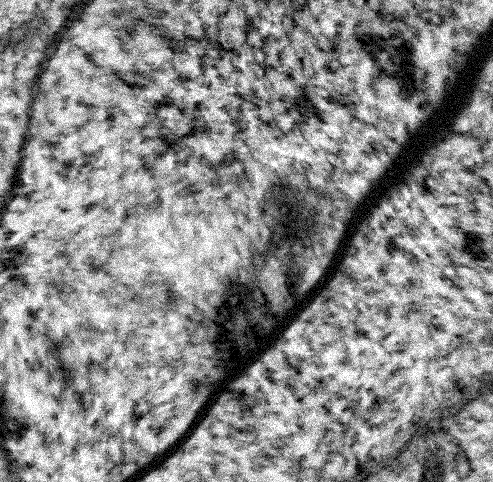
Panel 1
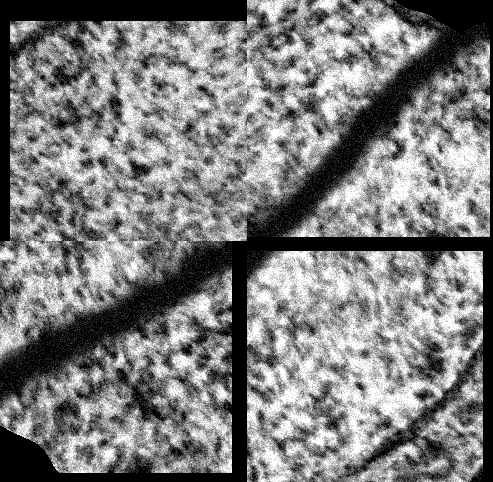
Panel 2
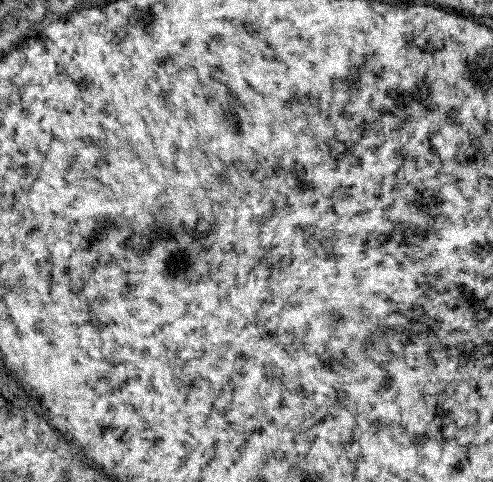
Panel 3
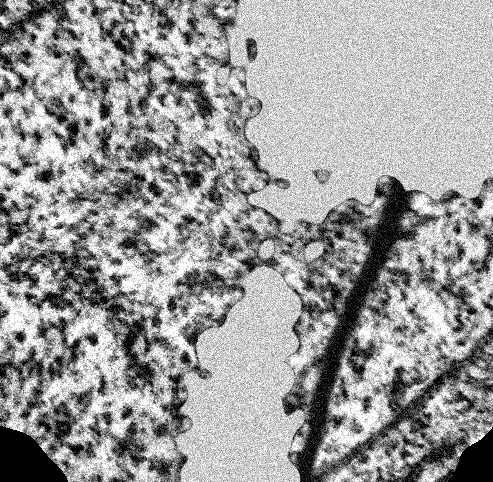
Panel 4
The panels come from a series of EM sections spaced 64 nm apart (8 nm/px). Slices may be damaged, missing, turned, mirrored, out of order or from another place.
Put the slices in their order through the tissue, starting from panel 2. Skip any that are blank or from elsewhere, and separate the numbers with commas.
2, 1, 3, 4

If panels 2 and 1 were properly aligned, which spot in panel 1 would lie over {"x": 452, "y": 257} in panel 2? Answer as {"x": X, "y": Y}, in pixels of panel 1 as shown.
{"x": 52, "y": 394}

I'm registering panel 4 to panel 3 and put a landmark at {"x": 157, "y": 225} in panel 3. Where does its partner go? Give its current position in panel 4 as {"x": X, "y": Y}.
{"x": 362, "y": 221}

